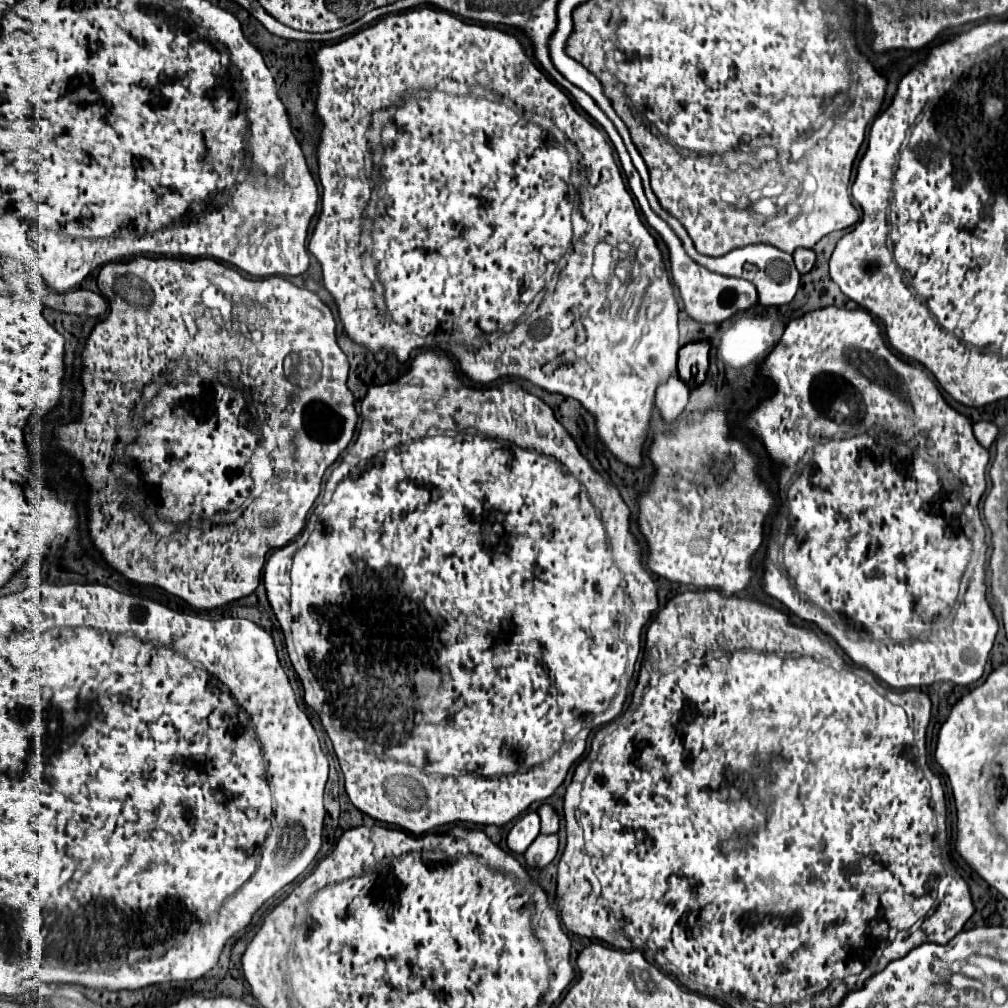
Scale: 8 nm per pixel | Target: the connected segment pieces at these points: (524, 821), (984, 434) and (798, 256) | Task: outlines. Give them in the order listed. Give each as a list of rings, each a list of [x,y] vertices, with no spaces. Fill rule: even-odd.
[[[529,812],[521,816],[515,826],[507,834],[507,846],[515,854],[525,854],[525,850],[531,846],[531,842],[539,836],[539,816],[535,812]]]
[[[977,422],[977,424],[973,426],[973,432],[975,432],[977,440],[979,440],[985,448],[989,448],[989,446],[995,442],[995,438],[997,438],[999,428],[997,428],[993,422]]]
[[[799,248],[793,252],[793,258],[795,258],[795,264],[797,264],[797,270],[801,274],[807,274],[813,264],[815,264],[815,252],[813,250],[805,250],[805,248]]]

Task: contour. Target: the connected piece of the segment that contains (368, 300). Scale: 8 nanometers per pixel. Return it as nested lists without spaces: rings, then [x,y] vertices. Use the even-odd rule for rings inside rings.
[[[417,8],[417,10],[409,10],[409,12],[407,12],[407,14],[389,14],[389,16],[385,16],[385,18],[381,18],[381,20],[379,20],[379,22],[377,22],[377,24],[373,24],[373,26],[369,26],[369,28],[365,28],[365,30],[359,30],[359,32],[357,32],[357,34],[353,34],[353,36],[349,36],[349,38],[343,38],[343,40],[339,40],[339,42],[335,42],[335,44],[325,44],[325,46],[323,46],[323,48],[321,48],[321,50],[319,50],[319,52],[317,52],[317,66],[319,66],[319,70],[321,70],[321,74],[319,74],[319,78],[317,78],[317,88],[319,88],[319,98],[317,98],[317,114],[319,114],[319,118],[321,118],[321,122],[323,122],[323,132],[321,132],[321,144],[319,144],[319,180],[321,180],[321,184],[323,184],[323,210],[321,210],[321,216],[319,216],[319,220],[317,220],[317,226],[315,226],[315,232],[313,232],[313,236],[311,236],[311,242],[309,242],[309,252],[311,252],[311,254],[313,254],[313,256],[315,256],[315,258],[317,258],[317,260],[319,260],[319,262],[321,262],[321,266],[323,266],[323,280],[325,280],[325,288],[327,288],[327,290],[329,290],[329,292],[331,292],[331,294],[333,294],[333,298],[335,298],[335,302],[337,302],[337,308],[339,308],[339,316],[341,316],[341,322],[343,322],[343,326],[345,326],[345,330],[347,330],[347,334],[349,334],[349,336],[351,336],[351,340],[353,340],[353,342],[357,342],[357,344],[361,344],[361,346],[365,346],[365,348],[367,348],[367,350],[371,350],[371,352],[379,352],[379,350],[389,350],[389,352],[393,352],[393,354],[395,354],[395,356],[397,356],[397,358],[399,358],[399,360],[401,360],[401,362],[405,362],[405,360],[407,360],[407,358],[409,358],[409,354],[411,354],[411,352],[413,352],[413,350],[417,350],[417,348],[423,348],[423,346],[439,346],[439,344],[441,344],[441,342],[447,342],[447,348],[433,348],[433,350],[439,350],[439,352],[445,352],[445,354],[449,354],[449,356],[453,356],[453,358],[457,358],[457,360],[459,360],[459,366],[461,366],[461,370],[463,370],[463,372],[465,372],[465,374],[467,374],[467,376],[469,376],[469,378],[471,378],[471,380],[475,380],[475,382],[481,382],[481,384],[489,384],[489,382],[495,382],[495,380],[499,380],[499,378],[503,378],[503,376],[515,376],[515,378],[523,378],[523,380],[529,380],[529,382],[531,382],[531,384],[537,384],[537,386],[539,386],[539,388],[543,388],[543,390],[549,390],[549,392],[557,392],[557,394],[563,394],[563,396],[567,396],[567,398],[575,398],[575,400],[579,400],[579,402],[581,402],[581,406],[583,406],[583,408],[585,408],[585,410],[587,410],[587,412],[589,412],[589,414],[593,414],[593,418],[595,418],[595,426],[597,426],[597,436],[599,436],[599,440],[601,440],[601,442],[603,442],[603,444],[605,444],[605,446],[607,446],[607,448],[609,448],[609,452],[611,452],[611,454],[613,454],[613,456],[615,456],[615,458],[617,458],[617,460],[619,460],[619,462],[623,462],[623,464],[627,464],[627,466],[631,466],[631,468],[641,468],[641,466],[643,466],[643,454],[641,454],[641,452],[643,452],[643,446],[645,446],[645,440],[647,440],[647,434],[649,434],[649,424],[651,424],[651,410],[653,410],[653,404],[655,404],[655,390],[657,390],[657,386],[661,386],[661,384],[665,384],[665,382],[667,382],[667,378],[669,378],[669,376],[671,376],[671,372],[673,372],[673,374],[675,374],[675,366],[677,366],[677,352],[679,352],[679,348],[681,348],[681,346],[679,346],[679,332],[677,332],[677,314],[679,314],[679,306],[677,306],[677,300],[675,300],[675,294],[673,294],[673,286],[671,286],[671,282],[669,282],[669,274],[667,274],[667,270],[665,270],[665,264],[663,264],[663,258],[661,258],[661,252],[659,252],[659,248],[657,248],[657,242],[655,242],[655,238],[653,238],[653,236],[651,236],[651,234],[649,234],[649,230],[647,230],[647,228],[645,228],[645,224],[643,224],[643,222],[641,222],[641,218],[639,218],[639,212],[637,212],[637,208],[635,208],[635,202],[633,202],[633,198],[631,198],[631,194],[629,194],[629,192],[627,192],[627,188],[625,188],[625,182],[623,182],[623,178],[621,178],[621,172],[619,172],[619,168],[617,168],[617,164],[615,164],[615,158],[613,158],[613,150],[611,150],[611,146],[609,146],[609,144],[610,144],[610,143],[609,143],[609,142],[607,142],[607,138],[605,138],[605,134],[603,134],[603,132],[601,132],[601,130],[599,130],[599,128],[597,128],[597,126],[595,126],[595,123],[594,123],[594,122],[592,122],[592,120],[591,120],[591,119],[589,119],[589,118],[588,118],[588,117],[586,117],[586,116],[585,116],[585,115],[583,115],[583,114],[581,114],[581,113],[579,113],[579,112],[577,112],[577,110],[575,110],[575,108],[573,108],[573,104],[571,104],[571,100],[569,100],[569,98],[567,98],[567,96],[565,96],[565,92],[563,92],[563,90],[561,90],[561,88],[557,88],[557,86],[555,86],[555,84],[551,84],[551,80],[547,80],[547,76],[545,76],[545,74],[543,74],[543,72],[541,72],[541,70],[539,70],[539,68],[537,68],[537,66],[535,66],[535,64],[533,64],[533,60],[531,60],[531,58],[529,58],[529,56],[527,56],[527,54],[525,54],[525,48],[523,48],[523,46],[521,46],[521,42],[519,42],[519,40],[517,40],[517,38],[515,38],[515,36],[511,36],[511,34],[507,34],[507,32],[501,32],[501,30],[497,30],[497,28],[493,28],[493,26],[483,26],[483,24],[473,24],[473,22],[465,22],[465,20],[461,20],[461,18],[457,18],[457,16],[451,16],[451,14],[447,14],[447,12],[443,12],[443,10],[431,10],[431,8]],[[478,80],[489,80],[489,82],[490,82],[490,84],[489,84],[489,88],[491,88],[491,89],[492,89],[492,91],[493,91],[493,93],[497,93],[497,94],[501,94],[501,96],[507,96],[507,98],[509,98],[509,100],[513,100],[513,102],[515,102],[515,104],[517,104],[517,106],[519,106],[519,108],[521,108],[521,110],[523,110],[523,112],[525,112],[525,108],[527,108],[527,112],[533,112],[533,114],[539,114],[539,116],[547,116],[547,118],[551,118],[551,120],[553,120],[553,122],[555,122],[555,126],[557,126],[557,128],[559,128],[559,130],[563,130],[563,132],[565,132],[565,136],[567,136],[567,140],[571,140],[571,142],[573,142],[573,144],[575,144],[575,146],[577,146],[577,150],[579,150],[579,152],[581,152],[581,164],[583,164],[583,174],[585,174],[585,178],[587,178],[587,190],[579,190],[579,194],[581,194],[581,204],[579,204],[579,208],[577,208],[577,212],[573,212],[573,210],[575,210],[575,206],[577,206],[577,204],[575,204],[575,202],[571,202],[571,200],[569,200],[569,190],[571,190],[571,186],[569,186],[569,176],[571,176],[571,172],[577,172],[577,166],[575,166],[575,164],[573,164],[573,162],[571,162],[571,160],[569,160],[569,156],[567,156],[567,152],[565,152],[565,148],[563,148],[563,146],[559,146],[559,144],[549,144],[549,142],[543,142],[543,128],[541,128],[541,126],[539,126],[539,124],[535,124],[535,122],[533,122],[533,120],[531,120],[531,116],[525,116],[525,114],[523,114],[523,112],[521,112],[521,110],[517,110],[517,108],[515,108],[515,106],[505,106],[505,104],[501,104],[501,102],[489,102],[489,100],[483,100],[483,98],[475,98],[475,96],[471,96],[471,94],[467,94],[467,91],[468,91],[468,90],[469,90],[469,89],[470,89],[470,86],[471,86],[471,88],[472,88],[472,87],[473,87],[473,86],[474,86],[474,84],[475,84],[475,83],[476,83],[476,82],[478,82]],[[421,88],[429,88],[429,90],[423,90],[423,92],[421,92],[421,94],[423,94],[423,98],[419,98],[419,100],[403,100],[403,98],[405,98],[405,96],[407,96],[407,95],[411,95],[411,94],[412,94],[412,93],[414,93],[414,92],[417,92],[417,90],[421,90]],[[382,130],[383,130],[383,142],[385,142],[385,144],[387,144],[387,146],[389,146],[389,150],[387,150],[387,152],[385,152],[385,158],[383,158],[383,156],[384,156],[384,151],[385,151],[385,148],[386,148],[386,147],[385,147],[385,146],[382,146],[382,145],[381,145],[381,144],[378,144],[378,146],[377,146],[377,144],[373,144],[373,143],[370,143],[370,142],[369,142],[369,141],[375,141],[375,140],[380,140],[380,136],[381,136],[381,132],[382,132]],[[382,159],[383,159],[383,164],[385,164],[385,170],[383,170],[383,176],[381,176],[381,182],[379,182],[379,195],[378,195],[378,191],[377,191],[377,185],[376,185],[376,182],[377,182],[377,181],[378,181],[378,179],[377,179],[377,178],[378,178],[378,177],[379,177],[379,176],[380,176],[380,175],[381,175],[381,170],[382,170],[382,167],[383,167],[383,165],[382,165]],[[376,218],[377,218],[377,220],[375,220],[375,230],[373,230],[373,256],[375,256],[375,258],[377,258],[377,261],[376,261],[376,260],[375,260],[375,259],[374,259],[374,258],[373,258],[373,257],[372,257],[372,256],[371,256],[371,250],[372,250],[372,237],[371,237],[371,234],[372,234],[372,227],[371,227],[371,226],[372,226],[372,220],[373,220],[373,219],[376,219]],[[621,240],[639,240],[639,248],[637,248],[637,252],[635,252],[635,262],[633,262],[633,270],[637,270],[637,272],[633,272],[633,276],[637,276],[637,280],[635,280],[635,286],[633,286],[633,288],[635,288],[635,294],[633,294],[633,306],[632,306],[632,301],[630,301],[630,299],[629,299],[629,301],[628,301],[628,298],[624,298],[624,297],[622,297],[622,298],[621,298],[621,297],[620,297],[620,298],[619,298],[619,296],[632,296],[632,293],[633,293],[633,291],[634,291],[634,289],[632,289],[632,276],[614,276],[614,271],[615,271],[615,268],[616,268],[616,267],[617,267],[617,265],[618,265],[618,263],[619,263],[619,260],[618,260],[618,258],[617,258],[617,257],[612,257],[612,255],[611,255],[611,253],[612,253],[612,251],[613,251],[613,250],[614,250],[614,249],[615,249],[615,247],[617,247],[617,245],[618,245],[618,244],[619,244],[619,242],[620,242],[620,241],[621,241]],[[553,272],[555,272],[555,274],[557,274],[557,284],[555,284],[555,288],[553,288],[553,292],[547,292],[547,294],[545,294],[545,296],[543,296],[543,300],[541,300],[541,304],[539,304],[539,306],[538,306],[538,308],[536,308],[536,309],[533,309],[533,310],[532,310],[532,309],[528,309],[528,310],[527,310],[527,306],[529,306],[529,304],[531,304],[531,302],[533,302],[533,298],[535,298],[535,296],[537,296],[537,294],[539,294],[539,292],[541,292],[541,290],[545,290],[545,288],[547,288],[547,284],[549,284],[549,282],[551,282],[551,278],[553,278]],[[383,298],[385,298],[385,304],[387,304],[387,310],[385,310],[385,308],[379,308],[379,306],[377,306],[377,302],[375,302],[375,301],[383,301],[383,300],[384,300],[384,299],[383,299]],[[509,322],[511,322],[511,324],[513,324],[513,328],[511,328],[511,330],[509,330],[509,332],[503,332],[503,328],[505,328],[505,326],[507,326],[507,324],[509,324]],[[561,356],[565,356],[565,374],[559,374],[559,372],[553,372],[553,374],[545,374],[545,372],[543,372],[543,368],[545,368],[545,364],[549,364],[549,362],[553,362],[553,360],[557,360],[557,358],[561,358]]]

